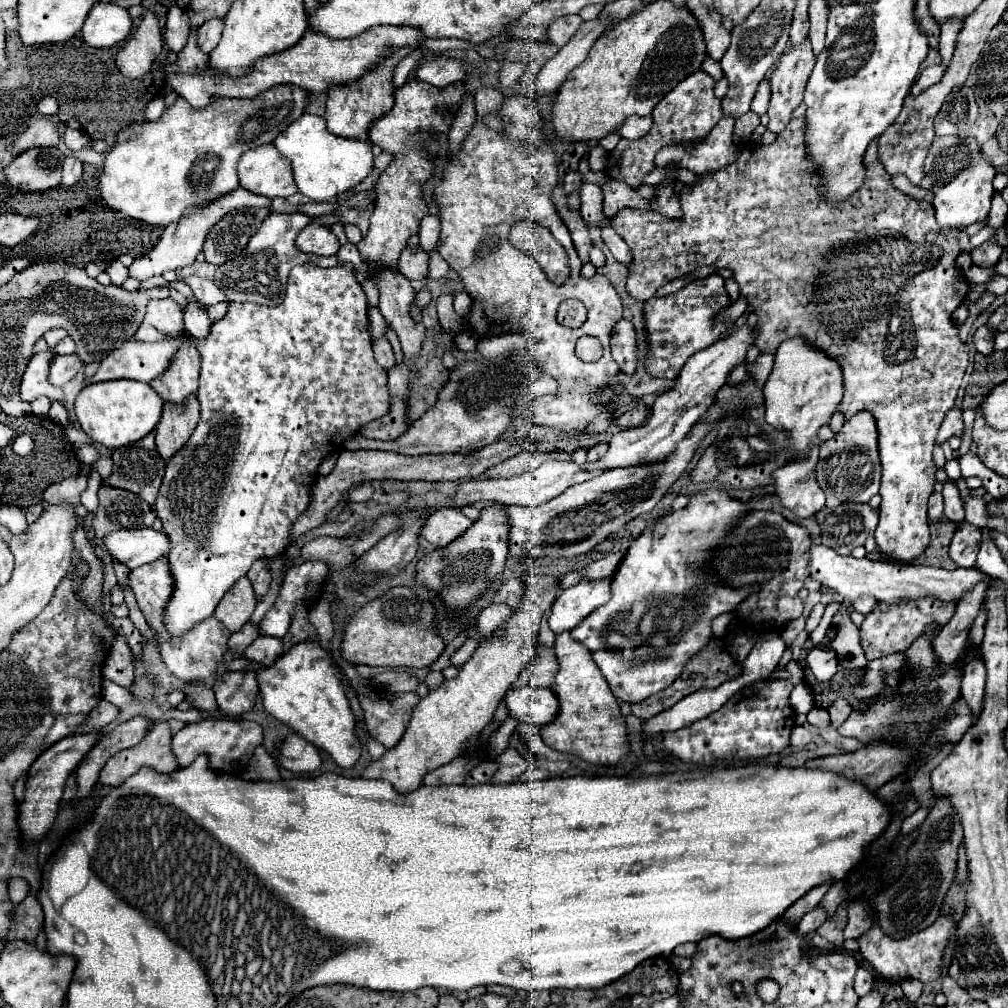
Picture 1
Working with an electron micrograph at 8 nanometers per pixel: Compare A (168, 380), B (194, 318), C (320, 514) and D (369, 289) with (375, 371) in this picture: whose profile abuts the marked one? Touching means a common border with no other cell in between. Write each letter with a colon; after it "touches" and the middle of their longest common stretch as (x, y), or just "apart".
A: touches (200, 365)
B: touches (208, 335)
C: touches (302, 511)
D: touches (364, 295)

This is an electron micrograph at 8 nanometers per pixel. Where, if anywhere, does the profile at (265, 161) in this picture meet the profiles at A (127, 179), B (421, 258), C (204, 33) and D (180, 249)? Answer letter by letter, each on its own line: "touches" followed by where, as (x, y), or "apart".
A: touches (244, 153)
B: apart
C: apart
D: touches (253, 192)

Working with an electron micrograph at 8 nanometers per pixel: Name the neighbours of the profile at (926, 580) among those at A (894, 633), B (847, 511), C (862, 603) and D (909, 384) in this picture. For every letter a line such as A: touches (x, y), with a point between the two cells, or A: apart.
A: touches (910, 599)
B: touches (834, 549)
C: touches (865, 593)
D: touches (900, 562)

